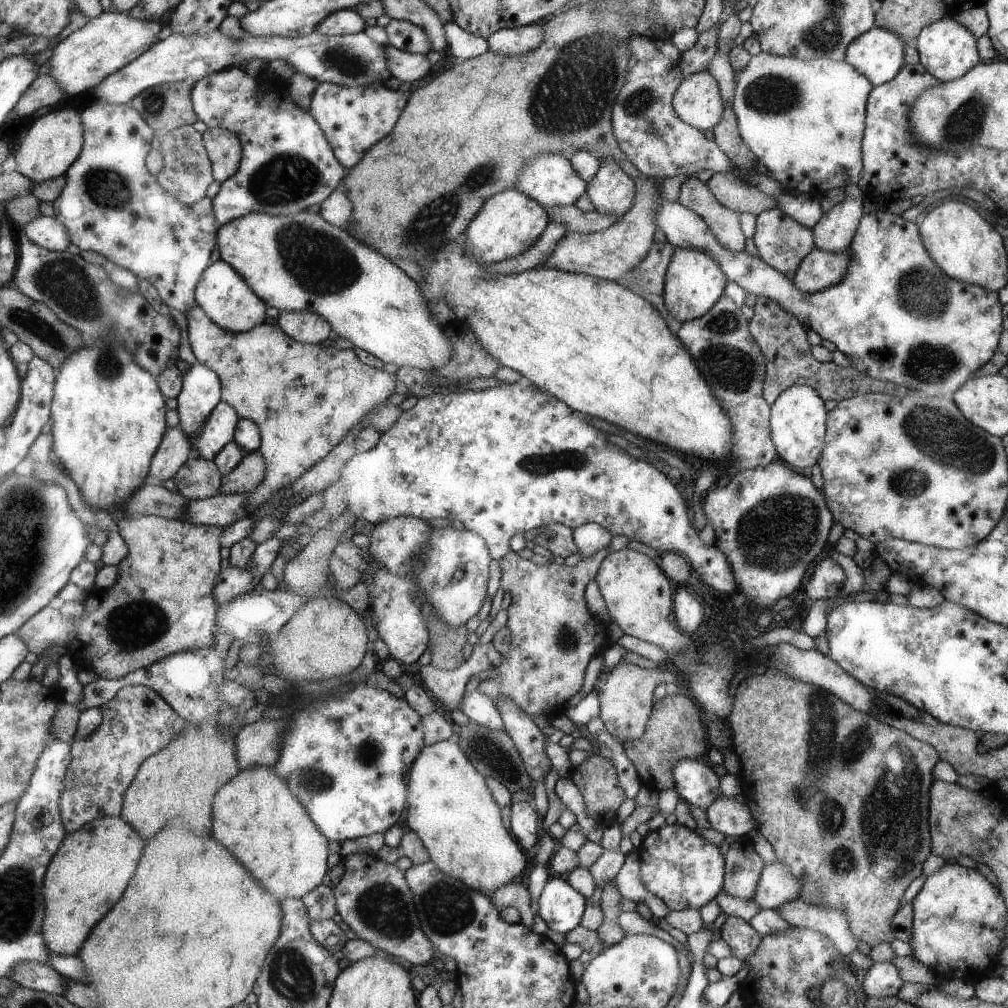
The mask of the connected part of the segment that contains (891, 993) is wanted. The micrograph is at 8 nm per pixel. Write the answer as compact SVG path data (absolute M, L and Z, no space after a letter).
M874 962L862 980L862 990L872 999L895 997L901 988L902 980L897 969L888 962Z

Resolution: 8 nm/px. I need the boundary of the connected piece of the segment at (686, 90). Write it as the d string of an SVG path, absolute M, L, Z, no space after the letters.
M709 71L683 78L672 97L676 114L690 127L711 130L721 120L721 97L717 81Z

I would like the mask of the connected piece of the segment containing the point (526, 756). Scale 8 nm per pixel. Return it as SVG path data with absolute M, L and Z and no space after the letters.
M499 697L494 700L494 705L501 717L504 731L519 751L527 776L535 784L551 768L549 759L543 752L544 736L530 716L510 698Z

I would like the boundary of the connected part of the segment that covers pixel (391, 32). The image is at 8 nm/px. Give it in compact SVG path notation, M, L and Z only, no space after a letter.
M389 19L384 31L387 44L394 46L396 49L408 53L417 53L418 55L426 55L430 51L427 35L421 30L421 27L406 20Z

